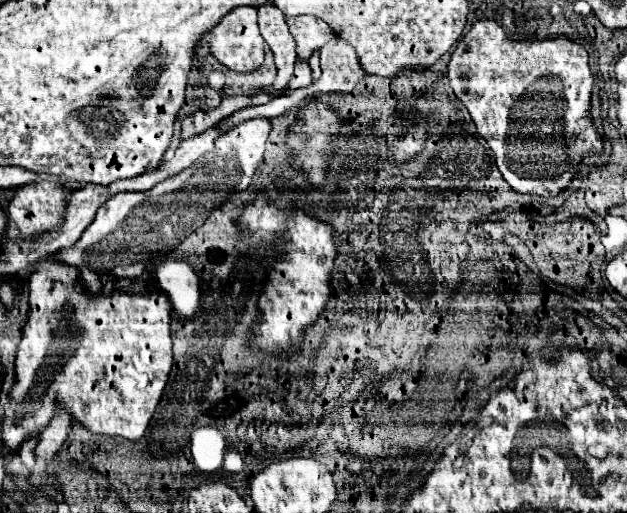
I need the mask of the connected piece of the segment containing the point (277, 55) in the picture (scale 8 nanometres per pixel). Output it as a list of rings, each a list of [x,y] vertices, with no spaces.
[[[274,4],[258,8],[258,26],[260,26],[262,38],[272,50],[276,70],[278,70],[276,80],[270,86],[264,86],[262,92],[270,96],[280,96],[288,88],[290,78],[294,74],[294,64],[296,64],[294,38],[288,32],[284,14],[278,8],[274,8]]]

